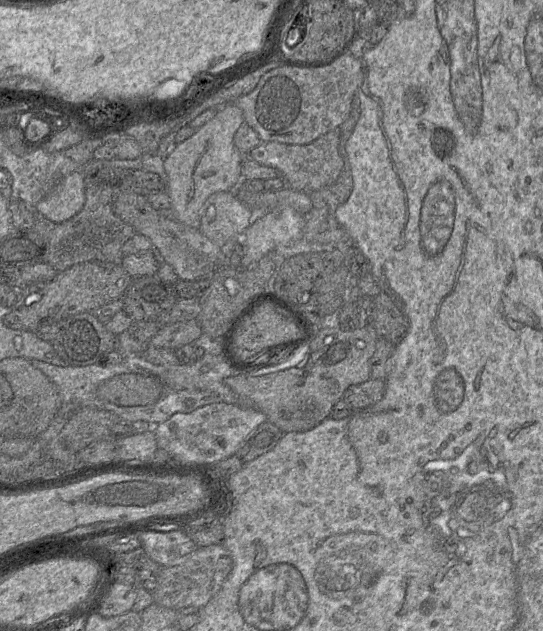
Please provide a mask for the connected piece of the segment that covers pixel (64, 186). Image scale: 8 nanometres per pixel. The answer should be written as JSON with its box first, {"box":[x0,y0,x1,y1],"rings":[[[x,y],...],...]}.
{"box":[34,171,85,222],"rings":[[[75,171],[64,177],[34,207],[36,214],[42,214],[53,222],[62,222],[77,214],[85,203],[85,186],[82,171]]]}

